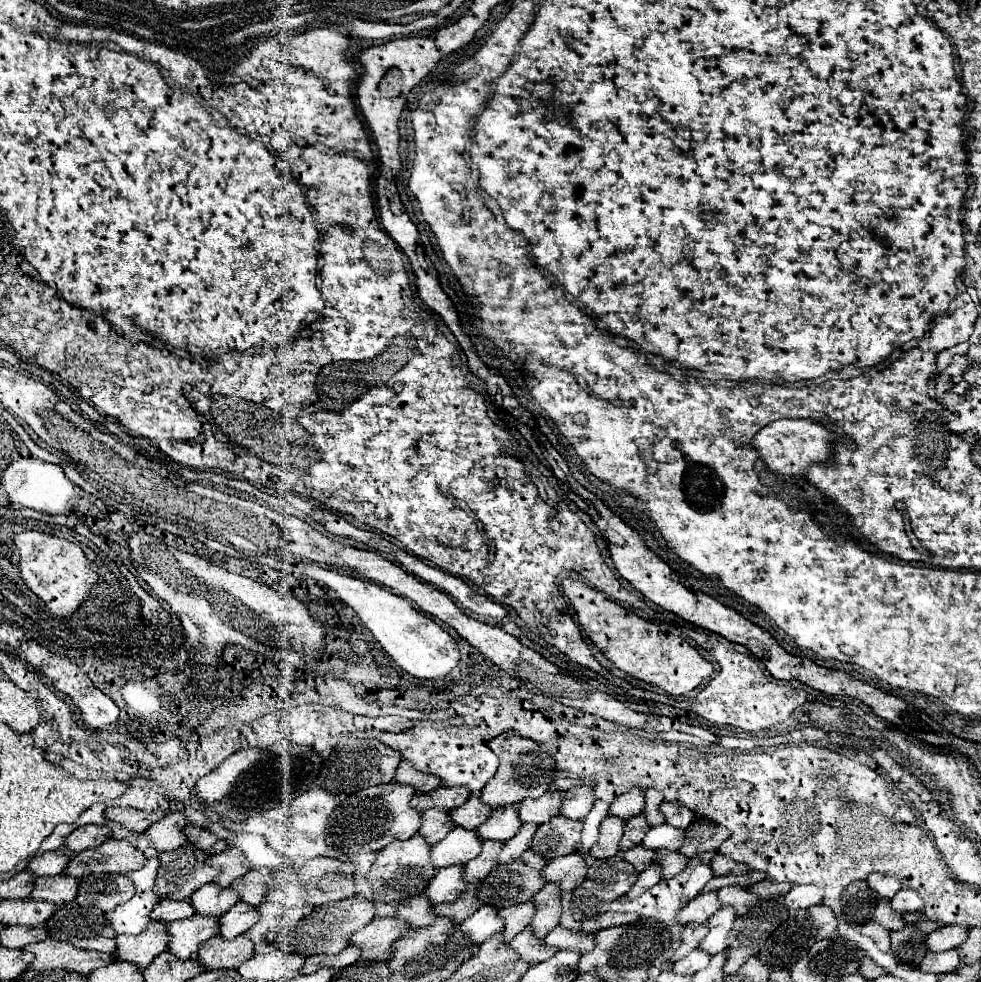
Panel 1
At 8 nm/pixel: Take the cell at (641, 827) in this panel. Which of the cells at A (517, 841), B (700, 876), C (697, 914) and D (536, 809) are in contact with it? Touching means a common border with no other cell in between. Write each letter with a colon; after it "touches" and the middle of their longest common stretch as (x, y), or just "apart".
A: apart
B: apart
C: apart
D: apart

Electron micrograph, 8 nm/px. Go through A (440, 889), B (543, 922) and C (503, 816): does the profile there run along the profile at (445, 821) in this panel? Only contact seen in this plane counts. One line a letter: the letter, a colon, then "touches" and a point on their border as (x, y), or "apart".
A: apart
B: apart
C: apart

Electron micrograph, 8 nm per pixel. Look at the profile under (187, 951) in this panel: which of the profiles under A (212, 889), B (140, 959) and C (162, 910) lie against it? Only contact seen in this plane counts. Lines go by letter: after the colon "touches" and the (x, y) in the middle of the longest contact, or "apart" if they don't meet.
A: touches (207, 914)
B: touches (169, 936)
C: touches (182, 918)

